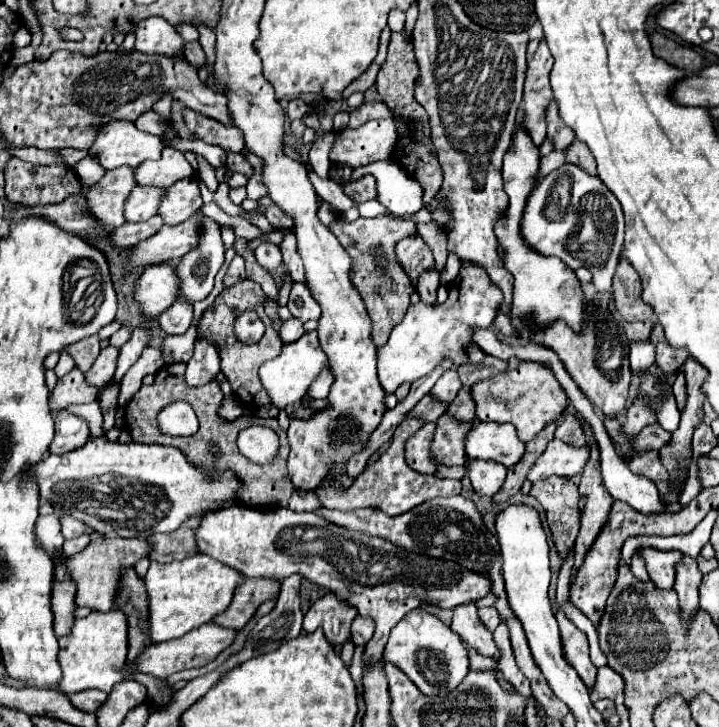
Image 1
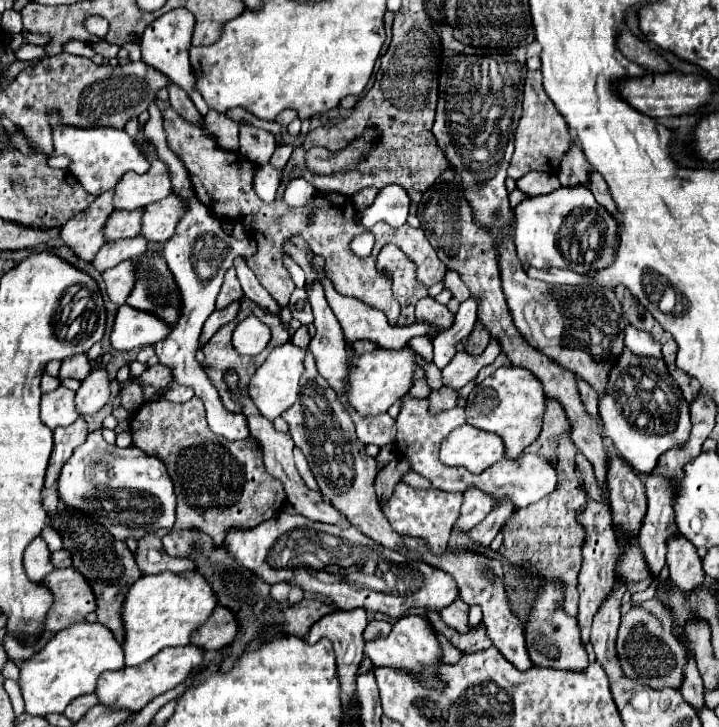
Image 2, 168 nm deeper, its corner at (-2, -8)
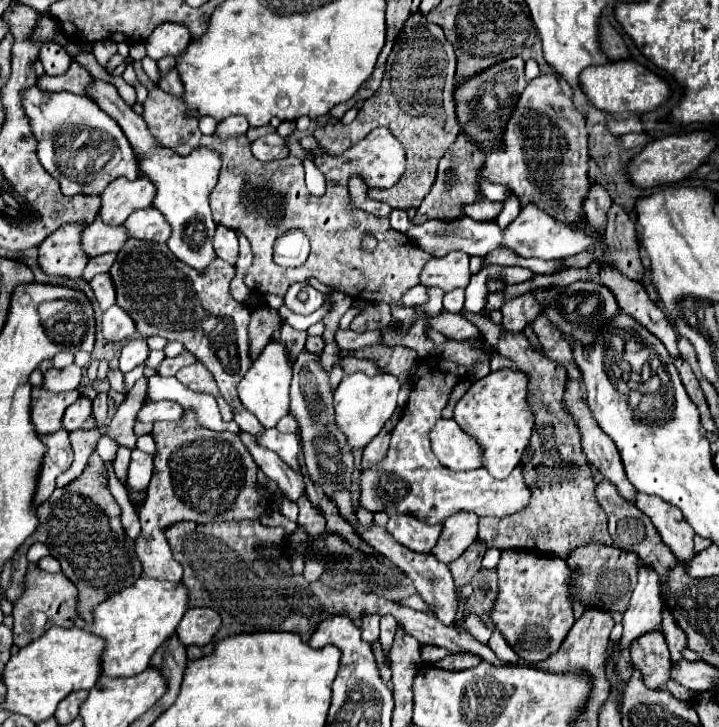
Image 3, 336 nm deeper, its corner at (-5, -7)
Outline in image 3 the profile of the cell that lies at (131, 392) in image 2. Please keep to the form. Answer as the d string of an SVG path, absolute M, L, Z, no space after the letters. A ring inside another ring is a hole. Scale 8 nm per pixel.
M108 370L107 378L109 380L111 389L124 394L125 391L125 382L124 374L120 370Z

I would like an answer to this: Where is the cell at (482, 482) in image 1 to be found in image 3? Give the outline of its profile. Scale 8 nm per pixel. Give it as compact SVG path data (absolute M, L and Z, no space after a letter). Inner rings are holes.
M455 512L443 522L443 532L437 540L437 548L433 548L433 556L443 564L451 564L457 560L467 546L477 538L477 522L479 516L473 512Z

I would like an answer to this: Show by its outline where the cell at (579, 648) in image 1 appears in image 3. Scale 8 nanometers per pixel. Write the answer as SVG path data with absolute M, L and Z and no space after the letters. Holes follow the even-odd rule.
M509 550L501 554L497 570L499 596L491 612L491 620L525 664L539 664L559 650L571 626L575 624L569 602L569 566L565 560L557 560L555 556Z

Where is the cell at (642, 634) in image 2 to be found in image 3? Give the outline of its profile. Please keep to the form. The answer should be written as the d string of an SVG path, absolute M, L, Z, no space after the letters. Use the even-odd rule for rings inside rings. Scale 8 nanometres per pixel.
M647 632L633 640L631 662L641 670L647 688L659 688L671 678L671 654L661 632Z

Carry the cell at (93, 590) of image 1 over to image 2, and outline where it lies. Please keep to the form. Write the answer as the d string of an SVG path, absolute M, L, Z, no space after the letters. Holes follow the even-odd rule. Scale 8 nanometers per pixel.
M72 567L54 569L42 579L42 585L46 585L54 595L42 631L56 633L66 625L84 621L84 617L96 609L96 597L88 581Z

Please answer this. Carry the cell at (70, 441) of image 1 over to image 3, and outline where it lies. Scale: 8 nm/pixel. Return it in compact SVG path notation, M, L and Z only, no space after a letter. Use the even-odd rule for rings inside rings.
M57 430L53 434L41 436L47 446L47 456L41 466L41 476L39 476L39 486L35 492L35 506L43 504L55 490L55 478L65 472L71 462L73 462L73 450L71 450L71 440L67 430Z

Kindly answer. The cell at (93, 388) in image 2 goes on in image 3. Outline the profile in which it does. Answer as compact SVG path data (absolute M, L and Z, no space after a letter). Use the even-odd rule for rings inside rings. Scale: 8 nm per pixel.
M79 396L79 400L65 410L63 428L73 432L73 430L81 428L91 414L93 414L93 400L87 398L87 396Z

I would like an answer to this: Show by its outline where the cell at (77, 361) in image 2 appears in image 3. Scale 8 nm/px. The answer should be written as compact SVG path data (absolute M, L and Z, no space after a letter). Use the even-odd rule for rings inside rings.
M71 364L63 370L55 370L55 368L47 370L43 388L51 392L65 392L65 390L75 390L79 382L81 382L81 368L77 364Z

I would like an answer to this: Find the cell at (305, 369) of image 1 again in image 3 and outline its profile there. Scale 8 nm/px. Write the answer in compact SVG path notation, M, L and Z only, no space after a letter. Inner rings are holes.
M280 329L273 334L271 342L267 344L267 348L261 352L261 356L257 358L257 362L251 364L249 372L245 374L245 378L239 382L239 398L243 402L243 406L253 412L257 416L257 420L265 426L265 428L273 428L279 418L283 418L289 412L289 386L291 386L291 376L293 376L293 366L287 360L289 356L289 348L285 348L285 344L279 340Z

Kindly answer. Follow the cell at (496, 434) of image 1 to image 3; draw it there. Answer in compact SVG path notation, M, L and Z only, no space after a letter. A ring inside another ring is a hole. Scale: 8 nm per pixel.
M441 420L431 432L431 448L439 462L449 470L475 470L481 468L481 444L459 428L455 420Z

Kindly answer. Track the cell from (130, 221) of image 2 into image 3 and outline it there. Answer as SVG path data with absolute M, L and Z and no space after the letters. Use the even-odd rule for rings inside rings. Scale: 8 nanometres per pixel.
M95 218L91 226L85 228L83 234L83 248L89 252L89 256L99 256L105 252L117 252L123 248L123 244L129 240L127 230L123 224L105 224L103 220Z

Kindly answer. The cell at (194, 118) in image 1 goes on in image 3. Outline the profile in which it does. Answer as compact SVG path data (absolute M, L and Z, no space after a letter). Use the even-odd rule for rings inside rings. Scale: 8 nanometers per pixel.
M171 70L165 78L161 78L161 80L159 80L159 88L161 88L163 92L171 94L171 96L177 96L177 98L181 98L183 92L185 92L183 82L181 82L181 76L179 76L177 70Z

